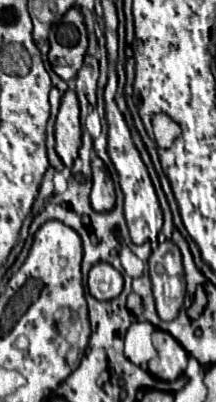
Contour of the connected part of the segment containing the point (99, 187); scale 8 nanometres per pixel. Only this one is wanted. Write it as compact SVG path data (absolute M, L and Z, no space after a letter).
M96 153L92 157L92 175L94 175L94 185L92 185L92 193L90 193L92 209L98 213L106 213L114 207L116 193L114 193L112 179L106 175L104 161Z

